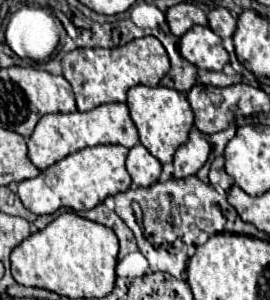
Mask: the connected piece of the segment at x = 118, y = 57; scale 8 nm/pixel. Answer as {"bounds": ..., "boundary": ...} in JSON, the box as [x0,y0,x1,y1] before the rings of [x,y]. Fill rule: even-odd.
{"bounds":[63,35,169,111],"boundary":[[[153,35],[133,39],[123,47],[113,49],[75,49],[63,55],[63,77],[71,83],[77,109],[79,111],[91,111],[103,103],[115,103],[125,101],[125,95],[135,85],[149,85],[155,87],[161,77],[169,71],[169,57],[165,53],[165,47],[155,39]]]}

